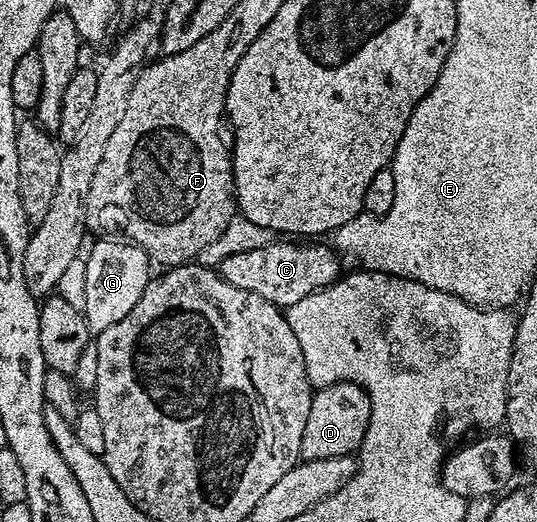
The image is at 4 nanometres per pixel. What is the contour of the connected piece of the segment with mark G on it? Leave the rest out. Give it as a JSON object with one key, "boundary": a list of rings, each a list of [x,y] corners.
{"boundary":[[[99,239],[89,254],[87,251],[85,257],[87,264],[86,296],[82,309],[89,329],[96,334],[128,315],[130,309],[134,308],[134,304],[141,299],[142,292],[152,279],[151,261],[141,248],[124,242],[118,244],[112,241],[116,240]]]}

